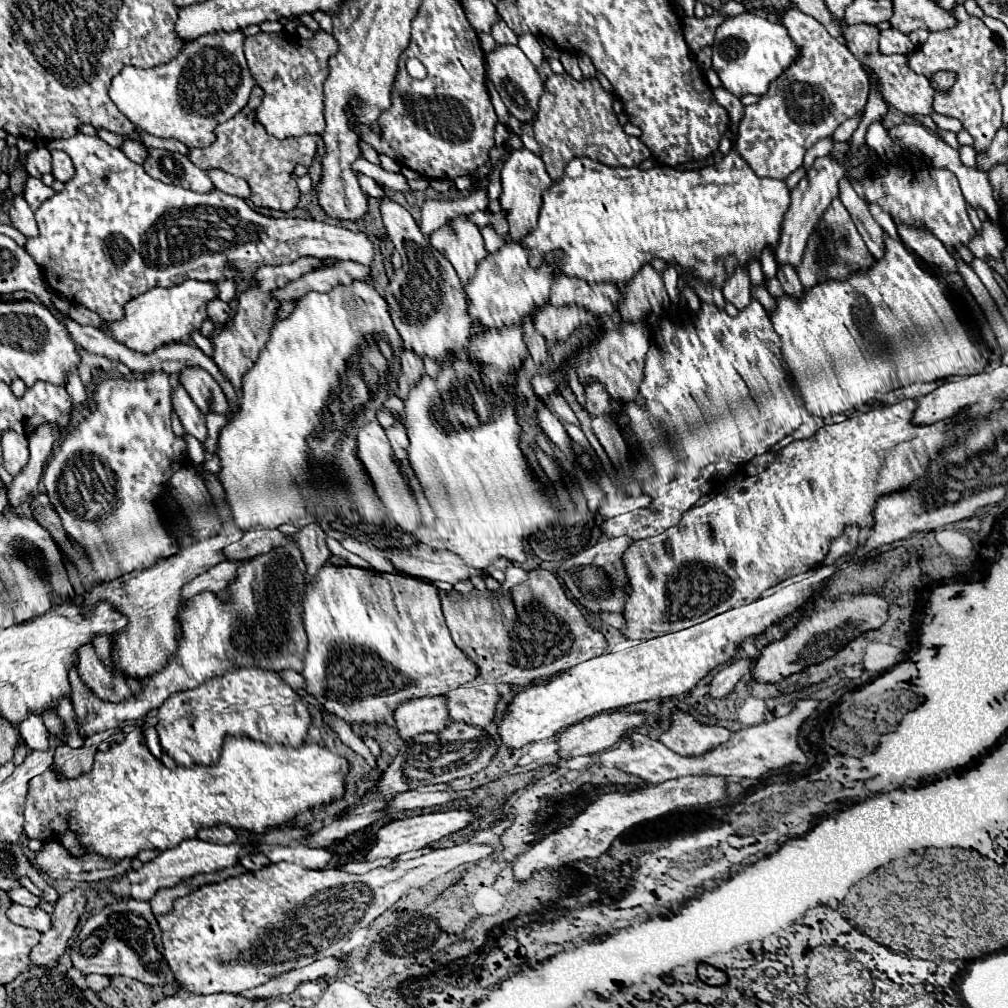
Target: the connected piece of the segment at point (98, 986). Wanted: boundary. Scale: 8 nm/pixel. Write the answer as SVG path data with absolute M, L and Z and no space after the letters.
M91 974L91 976L87 976L87 986L95 992L101 992L101 990L111 986L111 980L107 976L101 976L101 974Z

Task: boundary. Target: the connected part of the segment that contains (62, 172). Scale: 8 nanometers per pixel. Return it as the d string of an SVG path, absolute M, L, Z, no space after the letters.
M53 150L51 154L53 154L53 176L61 182L67 182L69 178L73 178L75 170L69 154L65 154L63 150Z

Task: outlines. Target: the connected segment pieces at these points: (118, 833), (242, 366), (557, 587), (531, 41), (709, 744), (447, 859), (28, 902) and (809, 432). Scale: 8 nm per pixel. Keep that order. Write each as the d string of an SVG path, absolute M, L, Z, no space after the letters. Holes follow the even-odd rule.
M143 719L138 720L135 730L125 734L123 742L111 744L107 752L97 752L93 770L77 780L61 780L53 770L35 776L29 782L29 794L25 802L25 834L45 842L55 840L61 832L71 828L79 834L81 844L87 846L91 854L121 860L133 858L141 850L161 852L175 848L183 840L195 838L197 830L219 824L227 824L235 830L243 828L251 834L261 834L261 830L269 830L269 826L281 826L293 820L299 812L321 808L333 800L343 798L351 762L339 754L333 754L325 746L307 742L299 748L287 748L281 744L269 746L245 736L227 736L221 758L215 764L195 764L193 768L177 766L175 770L169 770L147 750L141 733L143 726Z
M297 258L297 262L285 264L285 266L261 266L257 268L257 274L253 276L253 284L243 290L237 298L237 312L231 320L229 326L225 326L225 330L221 330L219 334L215 334L211 338L211 346L213 346L213 356L211 360L217 364L217 368L221 370L221 374L225 374L225 378L229 378L229 382L233 384L233 388L239 392L241 390L241 378L243 374L255 364L259 352L263 350L263 346L269 340L269 332L275 324L275 314L281 308L281 302L277 298L273 298L273 290L301 278L303 274L317 270L323 266L323 260L319 258Z
M531 570L529 578L523 584L511 588L511 598L505 598L503 594L495 598L495 594L489 590L485 592L473 590L471 596L465 598L457 590L451 590L441 594L441 604L443 604L445 622L453 642L479 666L481 676L477 678L477 682L497 682L497 684L503 682L503 684L515 684L515 686L529 686L537 680L545 680L549 676L565 672L571 666L581 664L589 658L601 656L607 648L605 636L587 622L583 612L565 596L557 576L549 570ZM497 608L501 608L503 614L499 614ZM507 608L515 610L513 612L515 622L511 624L503 624L503 618L507 616L505 614Z
M521 34L519 36L519 42L517 46L523 50L523 54L539 68L543 64L543 52L541 52L541 46L537 42L537 38L533 38L533 34Z
M677 710L671 714L671 728L659 736L659 740L677 754L701 756L719 744L727 742L731 732L721 726L707 726Z
M465 842L459 846L433 850L429 854L417 856L407 862L381 866L361 876L347 874L339 868L307 870L297 864L279 862L279 864L269 864L257 872L245 872L241 876L223 880L221 884L205 884L193 890L191 894L177 898L173 902L175 906L173 912L157 916L157 922L163 930L165 960L169 968L173 970L177 984L185 992L239 994L243 990L261 986L283 972L289 972L289 970L307 966L319 958L337 954L355 932L369 926L377 916L389 910L397 900L405 898L409 890L423 888L431 880L447 874L449 870L467 862L477 862L481 858L487 858L493 852L495 852L493 846Z
M15 888L15 890L9 890L9 896L11 896L13 902L23 904L23 906L31 906L31 908L37 908L39 902L41 902L41 898L35 896L35 894L31 894L27 888Z
M809 416L803 420L803 424L793 432L793 438L795 440L805 440L805 438L811 438L819 428L823 426L823 418L815 418L815 416Z

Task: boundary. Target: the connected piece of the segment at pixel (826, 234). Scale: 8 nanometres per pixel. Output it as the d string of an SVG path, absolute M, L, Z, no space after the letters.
M835 198L833 204L823 214L823 218L819 222L819 230L811 232L811 236L807 240L807 248L803 252L803 260L795 270L797 270L799 282L803 284L803 288L809 290L823 280L845 280L855 272L865 272L873 264L875 264L875 258L869 254L861 234L853 226L849 212L841 204L841 200Z

